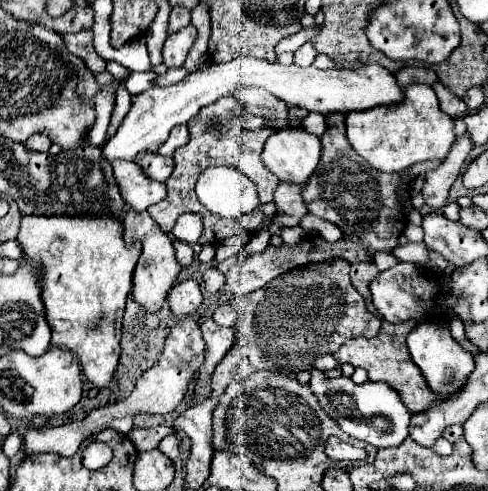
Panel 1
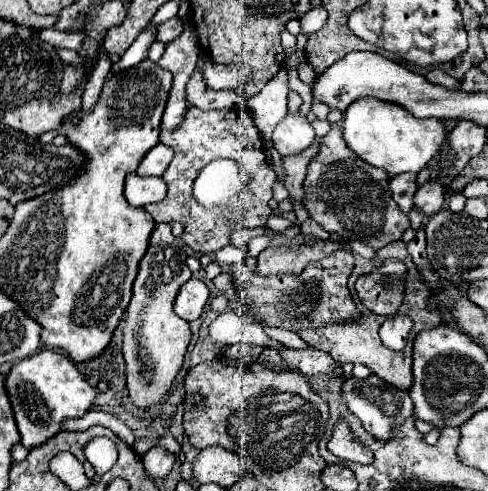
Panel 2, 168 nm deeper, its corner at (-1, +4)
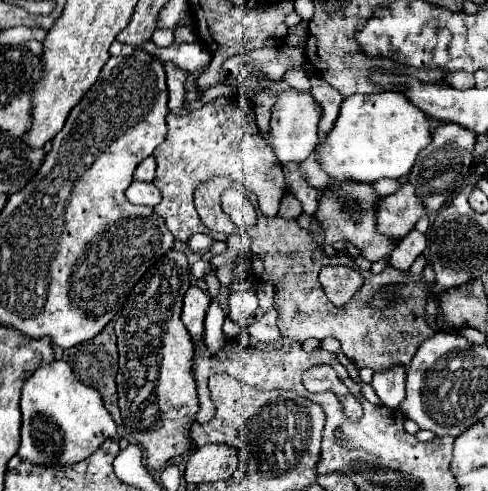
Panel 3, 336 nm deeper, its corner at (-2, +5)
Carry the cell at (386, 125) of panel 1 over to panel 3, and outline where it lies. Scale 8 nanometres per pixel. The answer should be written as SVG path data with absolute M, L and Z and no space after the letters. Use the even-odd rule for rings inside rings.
M400 92L352 94L340 104L340 114L332 130L318 142L318 164L332 180L354 180L374 184L380 178L402 178L410 174L418 154L430 144L430 120Z

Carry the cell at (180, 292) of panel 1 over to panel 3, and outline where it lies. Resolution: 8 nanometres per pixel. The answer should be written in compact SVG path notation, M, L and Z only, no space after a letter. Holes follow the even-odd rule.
M198 286L188 288L188 292L184 296L182 322L188 328L194 342L204 334L204 316L206 316L210 302L212 302L212 298Z

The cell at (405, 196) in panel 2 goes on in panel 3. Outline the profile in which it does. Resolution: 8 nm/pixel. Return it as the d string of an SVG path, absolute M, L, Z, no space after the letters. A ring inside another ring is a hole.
M384 178L384 180L378 180L376 184L374 184L374 188L376 188L376 192L380 194L380 196L386 196L386 194L392 194L394 190L398 190L402 184L398 182L398 180L390 180L390 178Z

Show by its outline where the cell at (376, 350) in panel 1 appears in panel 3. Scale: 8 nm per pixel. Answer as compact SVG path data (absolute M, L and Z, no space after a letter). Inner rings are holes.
M260 214L258 218L258 236L252 238L250 250L262 260L264 264L264 272L258 278L260 282L268 282L274 286L276 294L278 294L278 322L276 326L280 328L282 336L294 338L294 340L308 340L308 338L316 338L316 340L324 340L328 336L336 338L342 346L342 352L358 364L358 368L372 368L372 370L386 370L392 368L396 364L402 364L408 368L414 352L420 348L420 344L424 340L428 340L430 336L434 336L434 330L426 324L426 282L424 276L408 276L408 272L400 272L392 266L386 266L382 274L364 274L364 286L352 296L352 300L346 306L336 306L332 304L326 294L320 290L320 282L318 282L318 272L322 266L332 264L328 260L328 256L324 256L322 246L314 242L314 238L308 234L308 230L300 228L296 220L286 220L280 216L274 218L266 218ZM388 284L396 284L398 290L394 292L394 298L390 300L390 304L386 308L372 308L372 298L378 294L380 286L388 286Z

